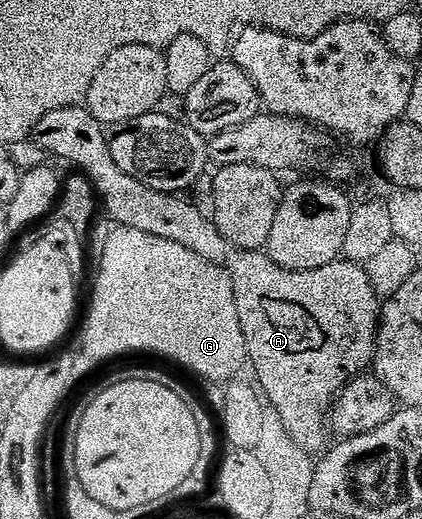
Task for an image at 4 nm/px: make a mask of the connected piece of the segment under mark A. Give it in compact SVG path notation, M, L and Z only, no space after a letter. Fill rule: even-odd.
M77 105L46 113L46 117L38 121L30 139L48 152L53 160L61 159L62 162L69 163L74 167L72 169L92 183L103 210L104 207L108 210L108 215L116 227L138 229L154 237L162 237L165 241L186 245L186 249L198 253L203 259L216 263L228 272L234 285L238 321L242 325L242 333L248 346L248 363L256 370L255 382L263 398L277 411L279 417L282 417L290 437L302 450L309 453L320 450L323 452L329 446L330 416L336 400L340 398L340 392L353 379L365 374L376 358L376 337L380 334L382 299L376 294L367 270L358 263L337 261L322 265L322 269L291 271L282 269L282 265L274 262L263 250L247 251L234 245L217 229L215 222L209 216L207 219L188 197L150 189L150 185L142 185L142 181L122 173L122 169L118 169L112 159L105 124L97 121L87 106Z

